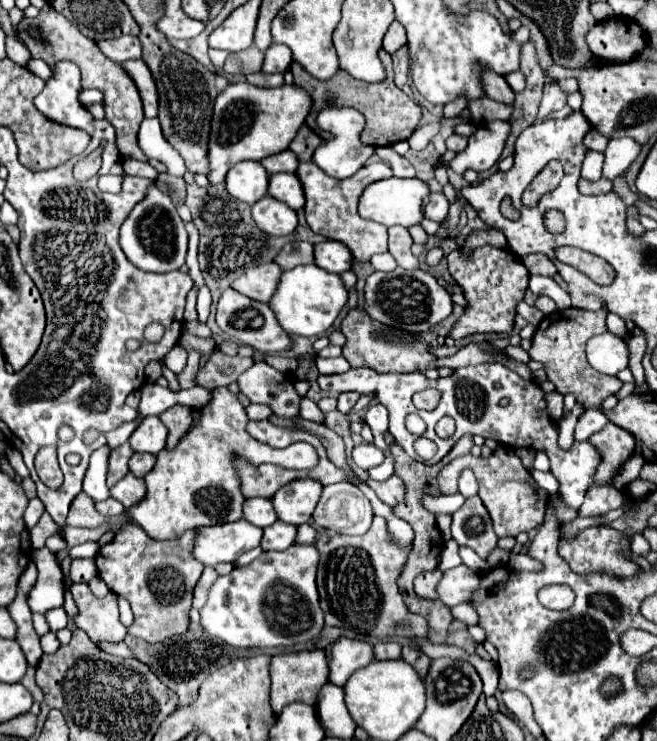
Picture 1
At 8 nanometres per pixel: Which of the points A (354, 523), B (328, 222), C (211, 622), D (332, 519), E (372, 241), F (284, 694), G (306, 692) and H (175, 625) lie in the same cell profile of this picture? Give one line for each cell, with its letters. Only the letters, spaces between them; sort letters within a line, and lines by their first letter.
A D
B E
C
F G
H

